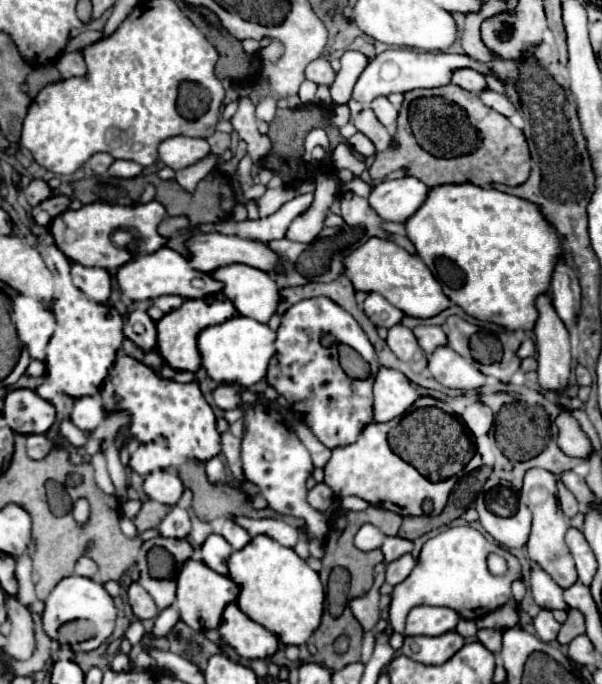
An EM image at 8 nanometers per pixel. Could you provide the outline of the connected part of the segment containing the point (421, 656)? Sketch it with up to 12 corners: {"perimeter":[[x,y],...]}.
{"perimeter":[[457,631],[405,637],[401,653],[441,665],[465,645]]}

